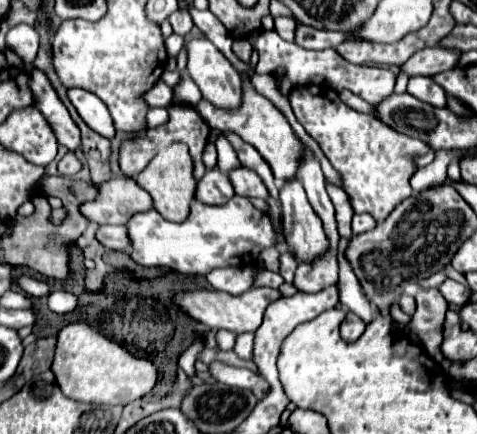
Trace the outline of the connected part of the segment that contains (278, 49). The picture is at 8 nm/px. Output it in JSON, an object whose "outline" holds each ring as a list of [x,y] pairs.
{"outline":[[[262,32],[260,38],[254,44],[254,50],[260,56],[260,62],[256,66],[258,74],[270,74],[276,68],[286,68],[288,78],[290,78],[290,82],[294,86],[302,86],[302,84],[306,84],[310,80],[310,76],[320,74],[320,76],[326,78],[326,82],[328,82],[328,86],[332,90],[336,90],[336,92],[350,90],[350,92],[358,94],[360,98],[364,98],[370,104],[382,102],[382,98],[388,98],[392,94],[392,90],[394,90],[396,76],[390,70],[376,68],[376,66],[354,66],[354,64],[346,62],[334,48],[306,50],[306,48],[302,48],[298,44],[282,40],[276,32]]]}

